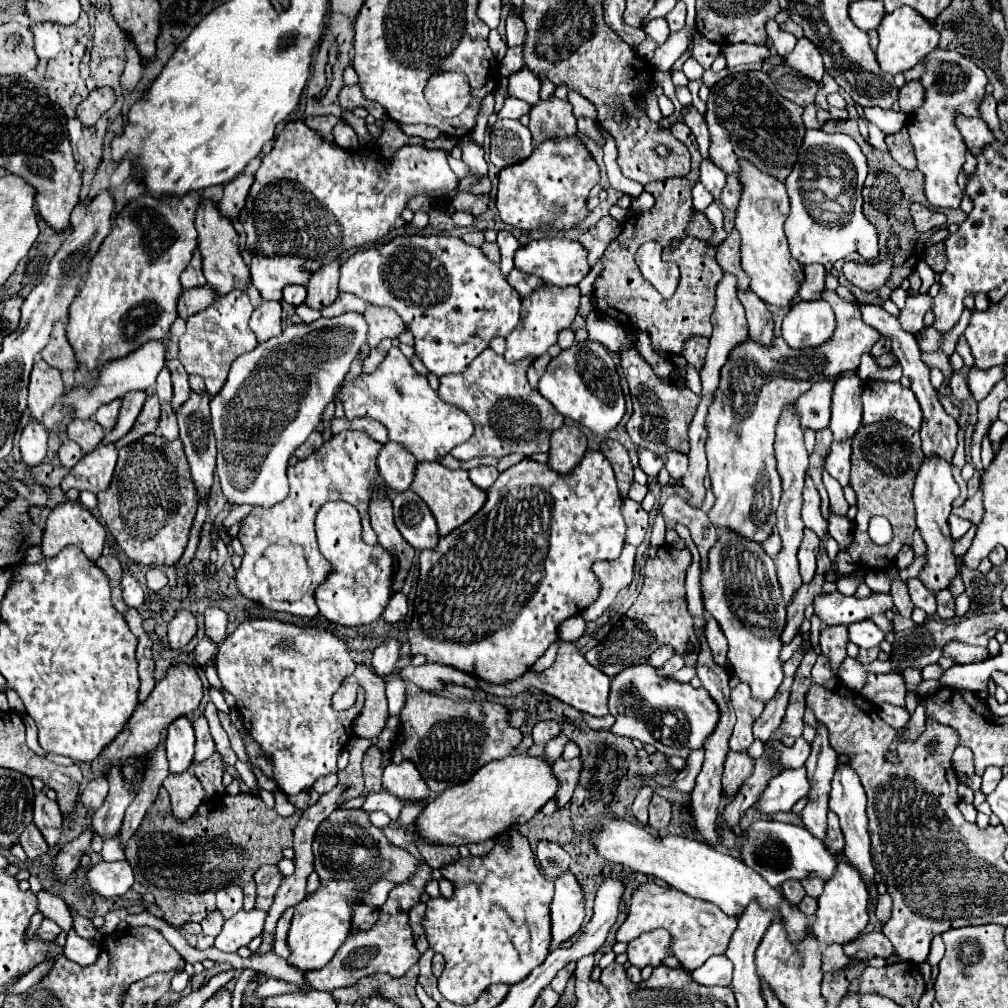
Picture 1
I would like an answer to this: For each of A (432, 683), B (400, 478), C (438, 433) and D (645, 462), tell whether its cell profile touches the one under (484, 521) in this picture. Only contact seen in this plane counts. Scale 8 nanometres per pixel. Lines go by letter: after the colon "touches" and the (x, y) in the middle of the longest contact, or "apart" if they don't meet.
A: touches (451, 666)
B: apart
C: apart
D: apart

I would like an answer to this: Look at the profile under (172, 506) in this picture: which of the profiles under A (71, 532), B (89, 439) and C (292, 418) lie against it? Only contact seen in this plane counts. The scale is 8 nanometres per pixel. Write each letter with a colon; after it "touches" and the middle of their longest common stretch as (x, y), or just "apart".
A: touches (104, 526)
B: apart
C: apart

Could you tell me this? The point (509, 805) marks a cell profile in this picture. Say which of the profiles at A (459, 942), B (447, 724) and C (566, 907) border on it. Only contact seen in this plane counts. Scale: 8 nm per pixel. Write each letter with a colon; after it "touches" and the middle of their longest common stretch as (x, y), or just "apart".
A: touches (504, 831)
B: touches (476, 771)
C: apart

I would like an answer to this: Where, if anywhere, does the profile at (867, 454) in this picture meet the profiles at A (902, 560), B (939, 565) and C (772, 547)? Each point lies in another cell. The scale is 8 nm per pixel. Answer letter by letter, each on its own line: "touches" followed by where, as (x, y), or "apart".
A: touches (898, 552)
B: touches (912, 493)
C: apart

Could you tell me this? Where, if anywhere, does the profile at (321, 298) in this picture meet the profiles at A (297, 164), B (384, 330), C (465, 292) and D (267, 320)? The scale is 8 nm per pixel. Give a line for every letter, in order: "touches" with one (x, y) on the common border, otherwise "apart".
A: touches (321, 267)
B: apart
C: touches (338, 278)
D: apart

